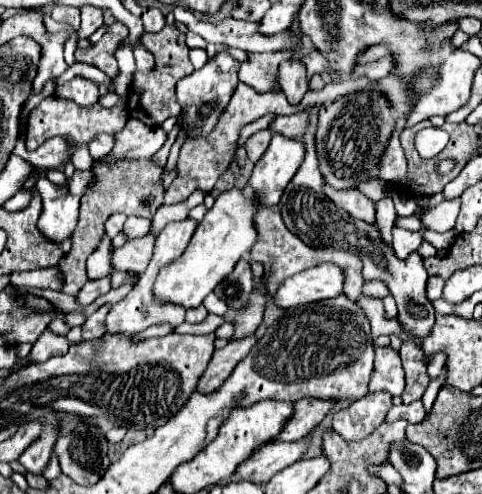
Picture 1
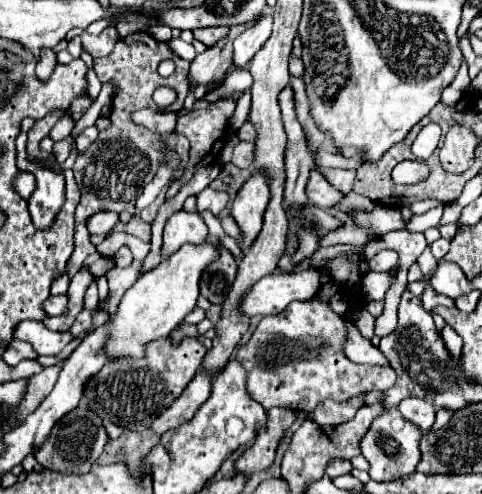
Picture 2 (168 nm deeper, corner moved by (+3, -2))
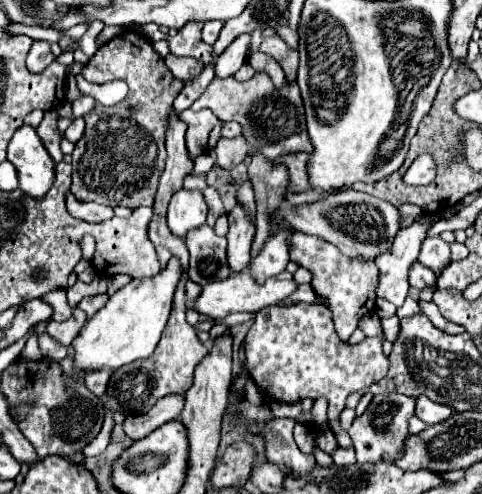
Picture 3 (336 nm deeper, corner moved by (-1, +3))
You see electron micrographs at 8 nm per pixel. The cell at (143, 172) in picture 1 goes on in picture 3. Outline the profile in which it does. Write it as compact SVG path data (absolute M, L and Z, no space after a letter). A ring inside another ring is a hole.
M124 31L122 35L110 39L96 51L94 57L90 57L82 75L88 83L108 83L120 79L128 85L128 95L114 107L96 103L94 109L84 115L86 129L72 153L74 171L70 191L80 201L120 203L128 197L132 209L152 205L160 173L164 171L164 129L168 113L184 83L168 71L164 59L152 49L150 41L140 31Z

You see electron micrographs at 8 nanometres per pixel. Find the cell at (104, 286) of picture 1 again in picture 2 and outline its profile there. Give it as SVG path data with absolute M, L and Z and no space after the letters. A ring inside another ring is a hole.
M66 294L50 296L48 306L44 306L44 310L48 310L48 316L60 316L66 312L66 308L68 308L68 296Z

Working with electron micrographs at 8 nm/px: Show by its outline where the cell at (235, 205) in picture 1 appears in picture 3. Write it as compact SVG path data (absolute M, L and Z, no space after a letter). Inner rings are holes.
M172 259L166 265L166 269L162 269L156 277L132 279L126 287L116 291L98 313L86 319L86 323L74 337L72 341L74 367L84 373L100 371L100 369L116 371L118 367L124 367L132 361L150 357L168 321L174 289L180 275L182 275L180 261Z

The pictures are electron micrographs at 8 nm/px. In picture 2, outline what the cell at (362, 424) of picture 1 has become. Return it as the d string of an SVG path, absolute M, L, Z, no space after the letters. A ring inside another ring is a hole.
M360 394L360 396L354 396L350 398L348 402L322 402L316 410L314 410L314 420L320 422L320 426L338 426L338 424L344 424L344 422L350 422L356 412L364 406L364 396L366 394Z

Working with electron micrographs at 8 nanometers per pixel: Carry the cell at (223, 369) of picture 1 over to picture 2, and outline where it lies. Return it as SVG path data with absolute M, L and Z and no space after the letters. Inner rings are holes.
M202 370L198 372L192 382L186 386L184 394L168 408L164 410L164 414L160 414L160 418L154 420L152 430L158 434L164 434L168 430L176 430L178 426L182 426L184 422L188 422L196 410L208 400L210 392L212 392L212 374Z

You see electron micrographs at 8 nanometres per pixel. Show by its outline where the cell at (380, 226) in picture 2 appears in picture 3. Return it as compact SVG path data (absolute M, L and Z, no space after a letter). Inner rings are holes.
M354 189L338 191L328 195L326 199L296 205L296 207L278 207L276 213L286 219L292 229L316 235L334 247L340 249L342 255L354 257L360 261L374 261L378 255L392 249L392 241L396 233L400 231L398 221L398 209L394 205L388 205L386 201L380 201L378 197L372 197L368 193L360 193Z

